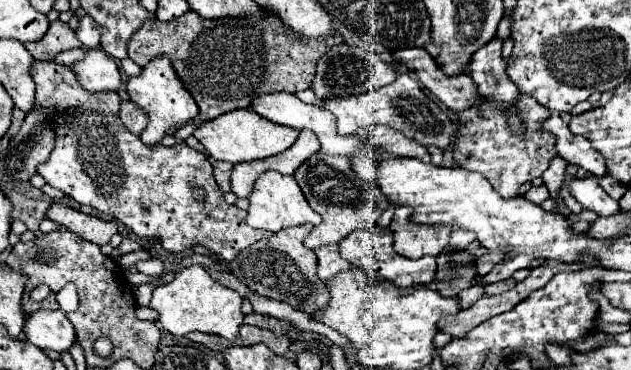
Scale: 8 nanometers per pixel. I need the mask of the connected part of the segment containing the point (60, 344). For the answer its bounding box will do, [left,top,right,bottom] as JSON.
[23,309,75,353]

